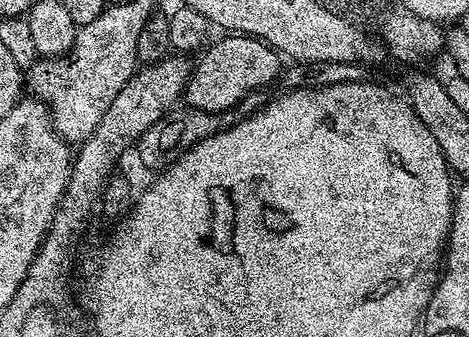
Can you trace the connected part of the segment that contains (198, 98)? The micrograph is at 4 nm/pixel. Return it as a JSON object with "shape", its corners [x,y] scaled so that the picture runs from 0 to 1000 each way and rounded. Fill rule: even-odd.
{"shape":[[[482,101],[475,110],[475,119],[461,122],[456,134],[450,128],[420,169],[422,190],[418,178],[405,237],[397,246],[394,306],[418,326],[463,335],[486,329],[510,309],[531,273],[582,252],[597,223],[595,157],[567,122],[514,101]]]}

